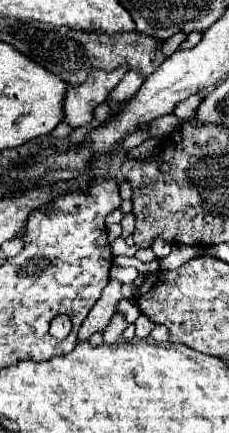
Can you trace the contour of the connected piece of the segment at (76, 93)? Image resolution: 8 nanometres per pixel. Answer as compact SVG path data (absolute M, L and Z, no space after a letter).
M126 67L114 69L110 73L94 69L94 73L88 73L82 85L70 87L64 103L64 121L72 127L82 127L90 123L94 117L94 109L106 99L108 91L112 91L118 85L126 71Z

